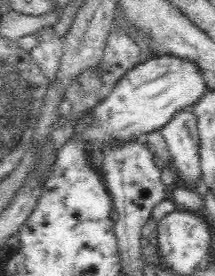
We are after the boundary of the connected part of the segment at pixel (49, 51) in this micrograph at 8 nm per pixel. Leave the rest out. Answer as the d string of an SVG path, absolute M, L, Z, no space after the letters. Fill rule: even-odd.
M51 26L40 28L39 43L30 50L30 57L40 67L40 70L48 77L51 84L58 80L58 68L62 58L63 40L58 35L52 35Z

